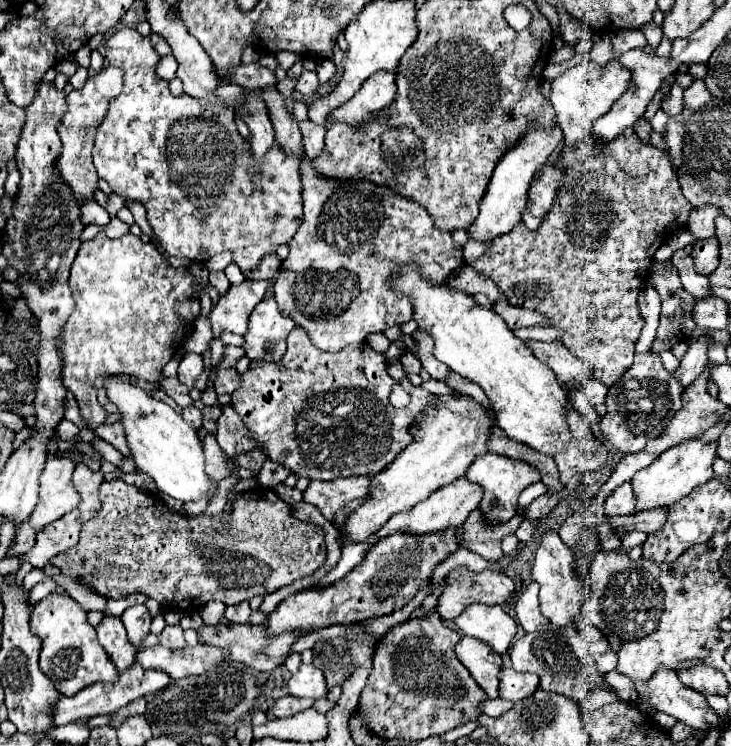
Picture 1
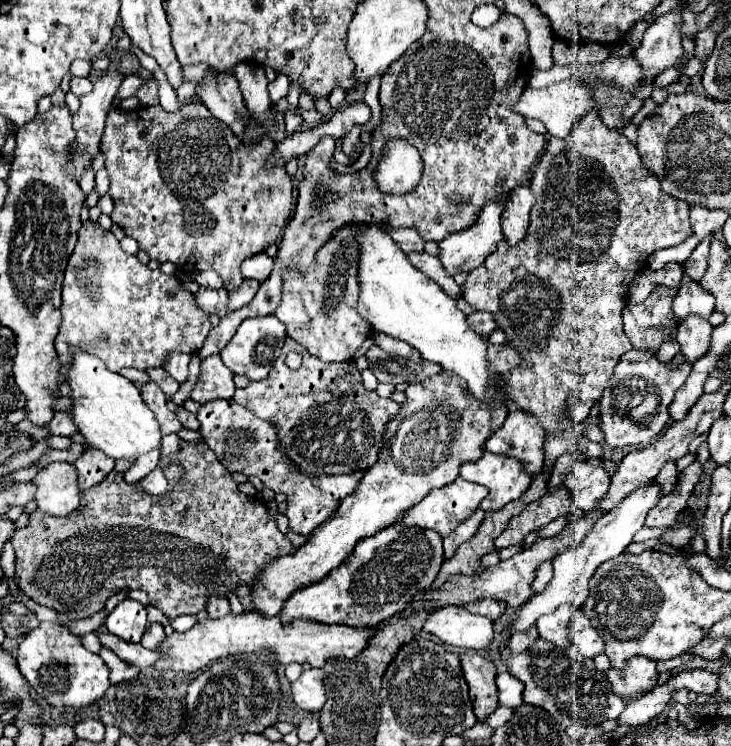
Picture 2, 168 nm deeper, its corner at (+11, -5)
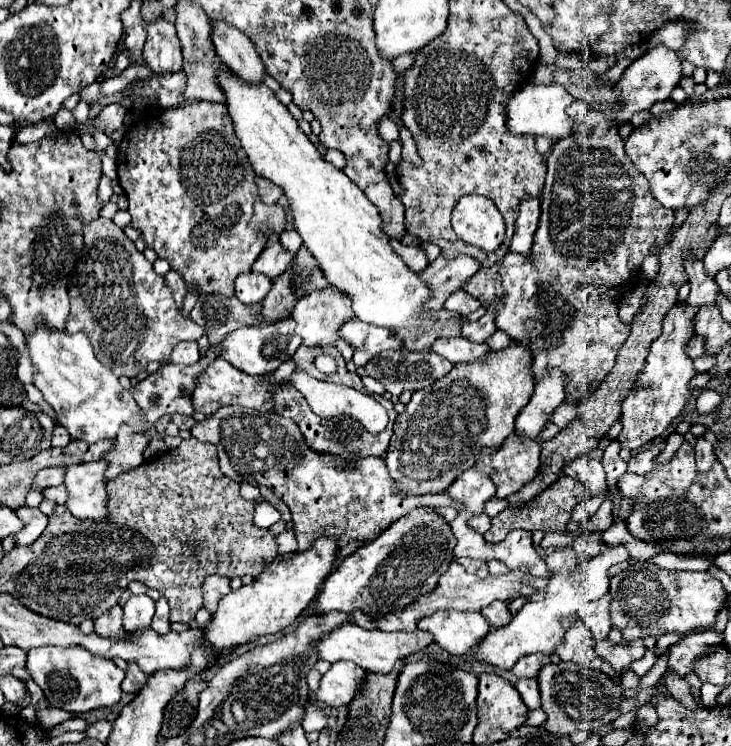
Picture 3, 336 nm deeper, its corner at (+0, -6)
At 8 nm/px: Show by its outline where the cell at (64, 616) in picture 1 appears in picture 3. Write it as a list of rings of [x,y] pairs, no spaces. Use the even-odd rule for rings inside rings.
[[[45,646],[45,648],[31,648],[27,652],[27,670],[39,688],[45,692],[45,698],[51,706],[67,710],[67,712],[89,712],[95,708],[113,706],[121,700],[121,682],[125,672],[113,662],[103,656],[95,656],[79,646]]]

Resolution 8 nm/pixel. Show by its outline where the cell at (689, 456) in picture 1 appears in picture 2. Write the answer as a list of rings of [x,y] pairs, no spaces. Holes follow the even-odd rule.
[[[648,483],[648,485],[642,485],[640,489],[636,489],[632,495],[628,495],[628,499],[624,499],[616,509],[612,509],[610,513],[606,513],[592,529],[592,533],[588,533],[586,541],[578,547],[572,547],[572,549],[566,549],[562,555],[558,555],[552,565],[554,565],[554,577],[552,581],[546,585],[546,589],[542,593],[536,593],[532,595],[518,611],[512,627],[508,629],[510,633],[516,633],[516,631],[528,631],[532,625],[536,625],[538,617],[542,615],[548,615],[548,613],[554,613],[558,609],[558,605],[564,605],[564,603],[572,603],[576,607],[580,607],[586,597],[588,597],[588,581],[590,577],[594,575],[594,571],[608,559],[612,557],[618,557],[620,553],[624,553],[624,549],[632,543],[632,537],[638,529],[644,527],[644,521],[646,521],[646,515],[652,507],[656,507],[660,501],[660,489],[656,489],[656,483]]]

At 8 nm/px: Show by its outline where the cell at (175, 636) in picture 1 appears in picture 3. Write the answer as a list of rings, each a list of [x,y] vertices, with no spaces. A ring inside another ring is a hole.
[[[159,598],[159,600],[157,600],[157,612],[155,612],[155,616],[153,616],[151,628],[153,628],[155,632],[159,632],[159,634],[171,632],[171,628],[169,628],[169,606],[167,606],[167,600],[165,600],[165,598]]]

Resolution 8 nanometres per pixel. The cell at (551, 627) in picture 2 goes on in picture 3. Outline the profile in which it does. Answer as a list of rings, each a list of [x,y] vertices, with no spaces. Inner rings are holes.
[[[577,620],[577,622],[571,624],[571,628],[565,632],[563,640],[555,648],[555,654],[559,654],[561,660],[573,660],[573,662],[577,662],[581,666],[597,668],[597,670],[609,674],[611,678],[615,678],[615,672],[611,670],[611,666],[607,666],[607,662],[603,662],[595,654],[593,636],[587,630],[587,626],[583,626],[581,620]]]

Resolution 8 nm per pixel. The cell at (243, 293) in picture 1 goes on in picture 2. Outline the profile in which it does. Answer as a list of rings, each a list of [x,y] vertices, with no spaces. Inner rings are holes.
[[[244,279],[244,283],[242,283],[238,289],[230,291],[230,303],[228,303],[228,311],[234,311],[234,309],[244,307],[246,303],[250,303],[250,301],[252,301],[252,297],[256,295],[258,287],[260,287],[260,283],[256,283],[254,279]]]

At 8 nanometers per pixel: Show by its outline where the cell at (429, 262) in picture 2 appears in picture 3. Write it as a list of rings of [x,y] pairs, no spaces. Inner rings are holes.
[[[393,240],[393,248],[395,248],[397,254],[403,256],[405,264],[409,268],[413,268],[415,272],[423,272],[429,266],[429,260],[427,260],[427,256],[425,256],[421,246],[405,246],[399,240]]]

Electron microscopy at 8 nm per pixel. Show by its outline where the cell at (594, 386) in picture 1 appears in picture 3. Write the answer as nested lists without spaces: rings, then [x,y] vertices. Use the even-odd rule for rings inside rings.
[[[563,402],[563,404],[555,410],[551,422],[557,424],[559,428],[565,428],[565,426],[571,424],[577,416],[579,416],[579,408],[577,408],[577,406],[571,406],[571,404],[567,404],[567,402]]]

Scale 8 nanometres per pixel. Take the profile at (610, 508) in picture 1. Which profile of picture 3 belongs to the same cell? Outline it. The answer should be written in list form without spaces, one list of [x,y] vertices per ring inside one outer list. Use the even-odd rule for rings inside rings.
[[[589,456],[575,458],[573,462],[569,462],[563,468],[563,472],[567,476],[579,480],[591,492],[591,496],[601,496],[607,490],[603,464],[599,460],[595,460],[595,458],[589,458]]]

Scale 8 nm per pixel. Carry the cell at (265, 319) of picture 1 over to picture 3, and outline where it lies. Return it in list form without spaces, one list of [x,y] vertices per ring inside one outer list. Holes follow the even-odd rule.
[[[287,318],[267,326],[243,326],[227,334],[223,340],[219,358],[225,358],[227,362],[231,362],[235,368],[239,368],[245,374],[263,376],[263,374],[275,372],[285,360],[289,360],[299,348],[299,344],[301,344],[301,338],[295,334],[295,322]]]

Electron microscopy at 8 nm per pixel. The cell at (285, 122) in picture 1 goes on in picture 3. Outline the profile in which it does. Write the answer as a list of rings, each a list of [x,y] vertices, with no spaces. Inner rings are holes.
[[[217,22],[213,30],[213,44],[223,62],[227,62],[227,66],[243,82],[249,84],[263,82],[263,76],[267,74],[263,60],[259,58],[259,52],[255,50],[253,42],[243,32],[225,22]]]

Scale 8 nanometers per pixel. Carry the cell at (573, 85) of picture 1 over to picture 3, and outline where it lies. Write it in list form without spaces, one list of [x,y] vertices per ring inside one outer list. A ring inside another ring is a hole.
[[[527,84],[523,90],[511,96],[507,102],[507,128],[513,134],[533,134],[549,136],[553,140],[567,138],[573,130],[573,122],[567,116],[567,106],[573,104],[573,96],[557,84]]]

